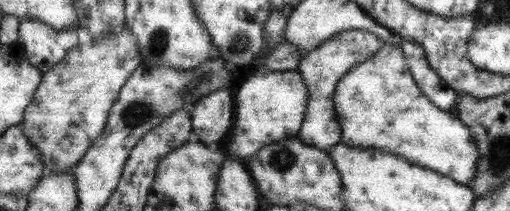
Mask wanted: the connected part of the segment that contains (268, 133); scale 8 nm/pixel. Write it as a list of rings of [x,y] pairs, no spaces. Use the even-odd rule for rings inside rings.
[[[296,70],[256,71],[236,83],[235,117],[228,137],[228,151],[238,157],[252,157],[262,146],[296,137],[307,110],[308,88]]]

